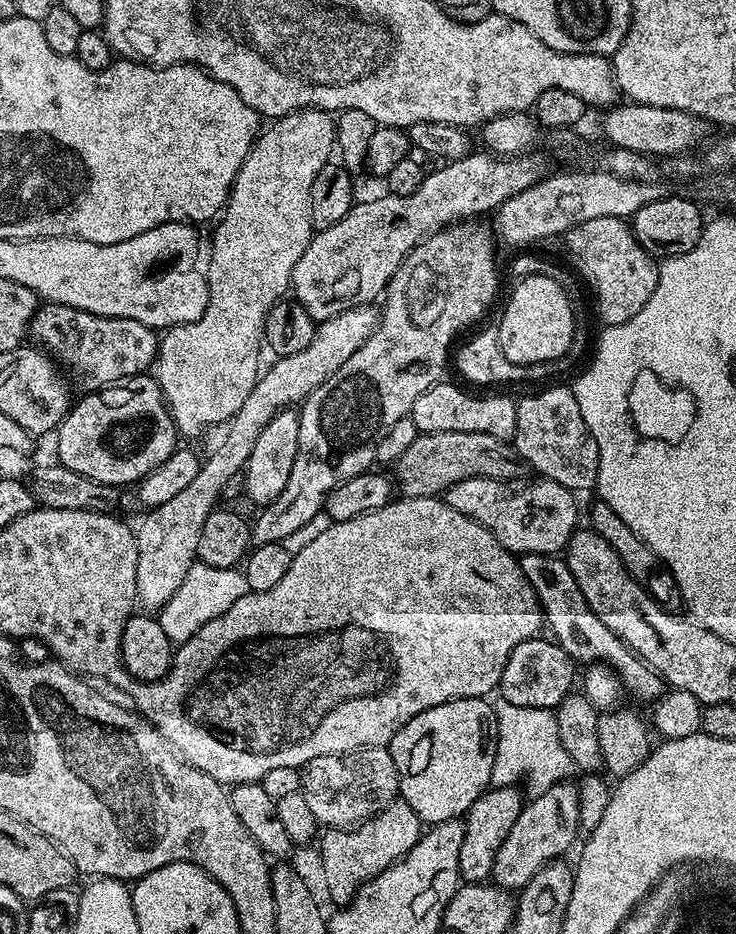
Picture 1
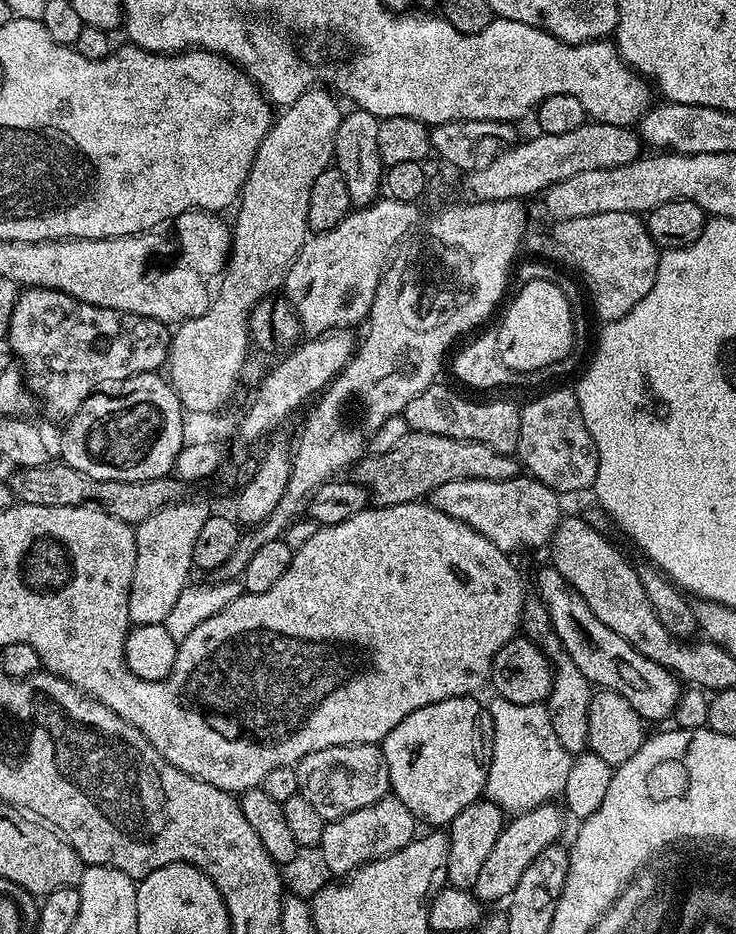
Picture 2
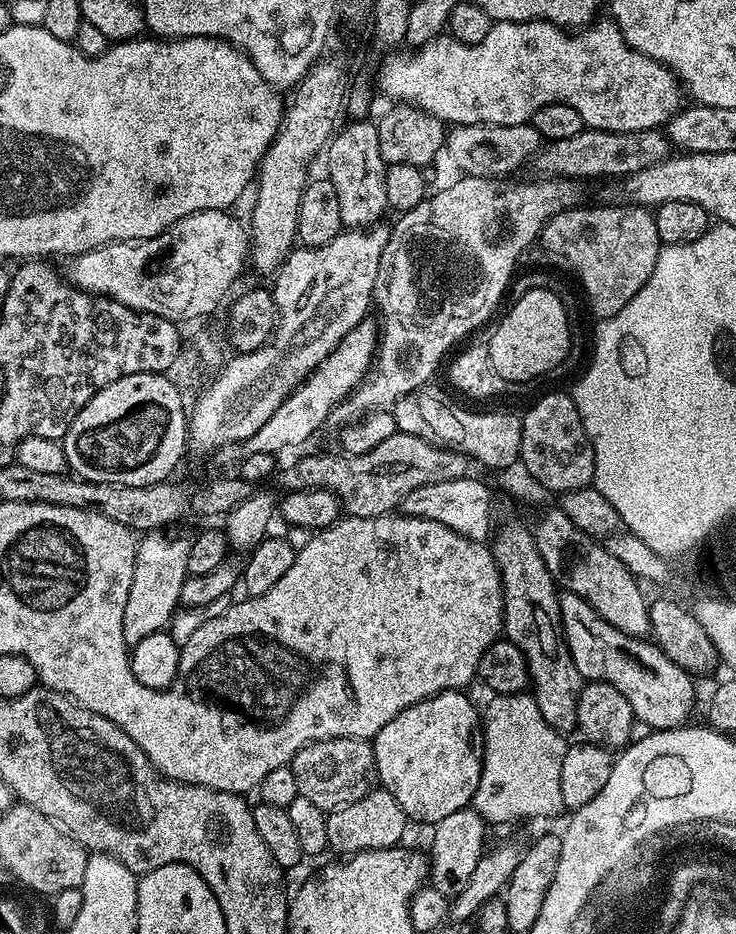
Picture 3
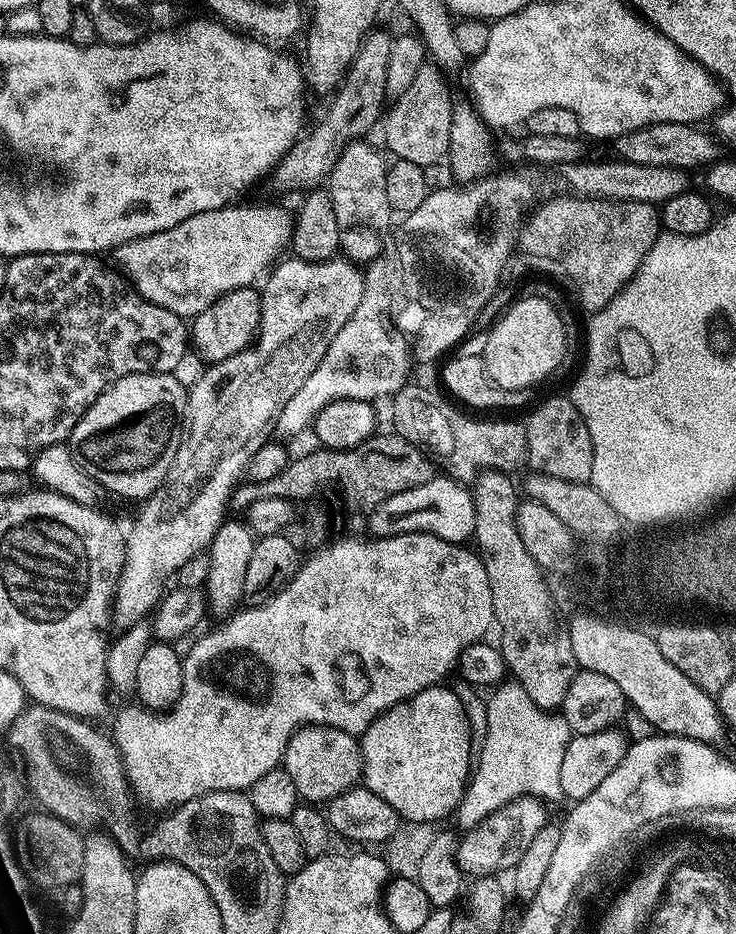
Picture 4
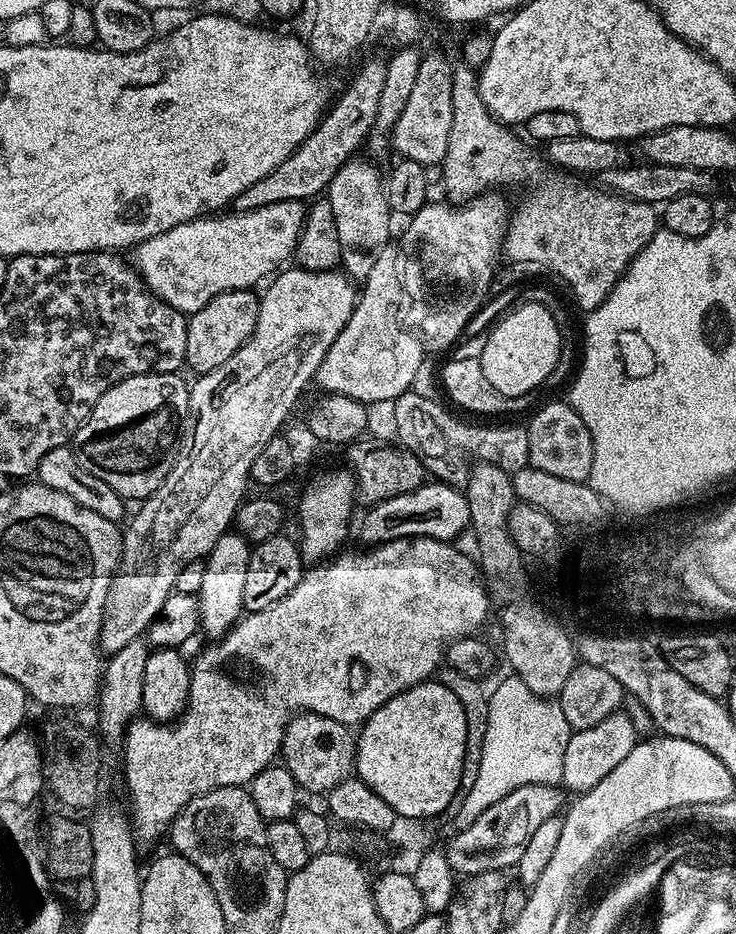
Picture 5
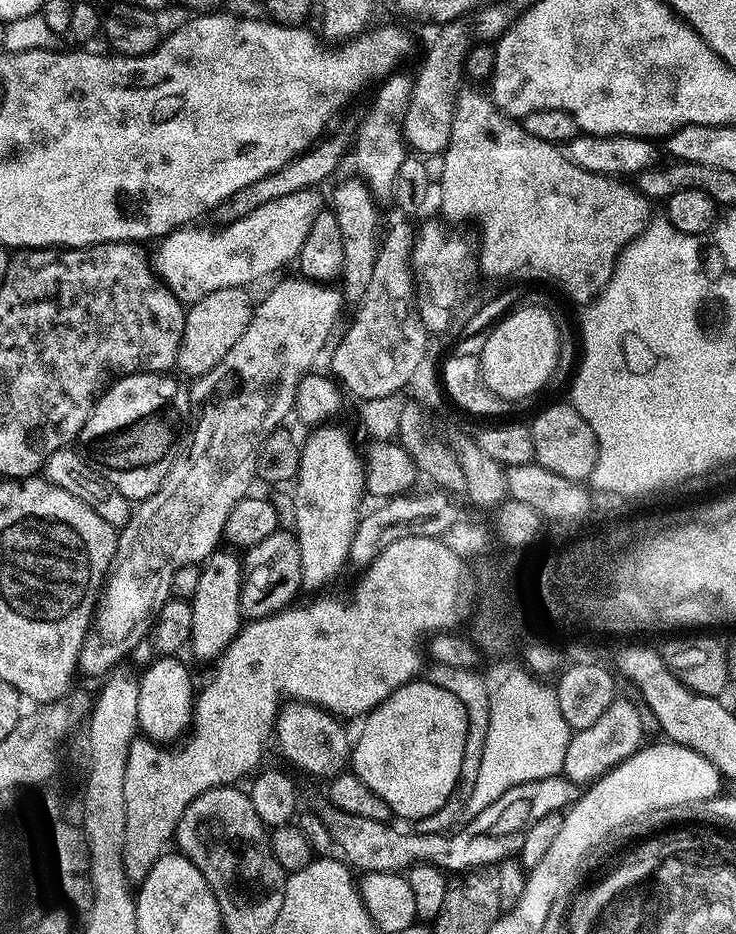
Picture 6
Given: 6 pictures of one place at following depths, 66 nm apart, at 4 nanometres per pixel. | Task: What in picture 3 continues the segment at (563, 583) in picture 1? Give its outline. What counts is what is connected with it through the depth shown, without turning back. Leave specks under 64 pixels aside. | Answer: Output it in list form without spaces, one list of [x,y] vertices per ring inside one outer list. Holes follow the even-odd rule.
[[[564,590],[559,593],[559,598],[560,621],[564,627],[570,658],[574,658],[574,666],[578,666],[585,681],[605,680],[608,684],[613,684],[618,694],[622,694],[622,698],[630,702],[637,721],[641,725],[649,724],[649,729],[683,728],[691,721],[688,719],[691,718],[692,707],[696,704],[696,688],[692,685],[694,680],[691,675],[672,662],[655,643],[639,636],[627,636],[622,634],[622,630],[610,626],[586,601],[578,598],[578,594]]]

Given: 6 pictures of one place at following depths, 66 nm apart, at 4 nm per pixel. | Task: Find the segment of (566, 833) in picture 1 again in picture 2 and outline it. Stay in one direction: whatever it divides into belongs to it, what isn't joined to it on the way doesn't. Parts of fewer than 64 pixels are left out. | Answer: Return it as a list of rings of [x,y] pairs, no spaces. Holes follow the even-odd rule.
[[[549,802],[532,811],[515,815],[500,832],[498,840],[490,850],[489,857],[486,858],[481,867],[481,873],[472,889],[473,895],[481,903],[503,901],[512,895],[514,886],[518,884],[519,878],[525,873],[526,867],[534,860],[548,845],[557,843],[561,837],[564,826],[564,812],[555,803]]]

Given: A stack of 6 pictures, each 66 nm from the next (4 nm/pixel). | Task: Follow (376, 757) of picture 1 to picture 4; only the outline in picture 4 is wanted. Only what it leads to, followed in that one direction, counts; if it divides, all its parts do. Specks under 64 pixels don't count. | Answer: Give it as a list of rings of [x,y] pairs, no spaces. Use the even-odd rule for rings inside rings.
[[[313,724],[300,728],[293,734],[284,751],[282,767],[294,781],[294,787],[298,789],[301,801],[310,805],[324,806],[328,801],[338,798],[343,792],[355,788],[361,783],[364,774],[364,755],[360,752],[360,742],[357,737],[337,728],[324,728],[321,724]]]

